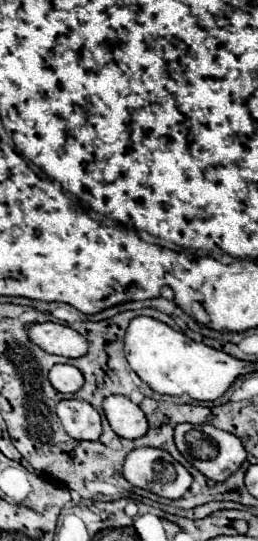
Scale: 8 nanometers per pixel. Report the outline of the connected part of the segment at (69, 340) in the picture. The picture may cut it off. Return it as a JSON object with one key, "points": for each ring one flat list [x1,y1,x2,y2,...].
{"points":[[37,323,29,329,29,339,37,343,43,351,63,357,83,357,87,355,87,341,75,329,61,323]]}

